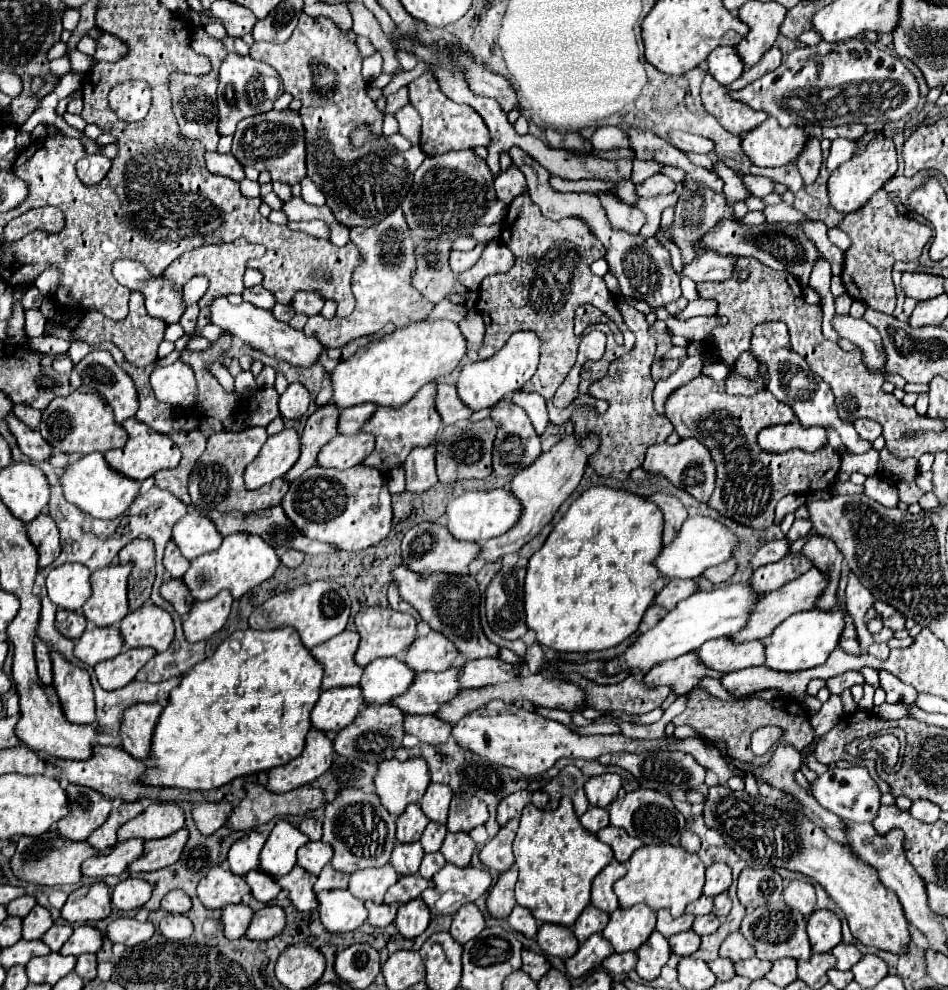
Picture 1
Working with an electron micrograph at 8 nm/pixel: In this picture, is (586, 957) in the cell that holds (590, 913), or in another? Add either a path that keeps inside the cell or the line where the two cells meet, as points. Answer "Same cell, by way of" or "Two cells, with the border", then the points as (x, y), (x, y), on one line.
Two cells, with the border (580, 943), (586, 942), (593, 934), (602, 933)

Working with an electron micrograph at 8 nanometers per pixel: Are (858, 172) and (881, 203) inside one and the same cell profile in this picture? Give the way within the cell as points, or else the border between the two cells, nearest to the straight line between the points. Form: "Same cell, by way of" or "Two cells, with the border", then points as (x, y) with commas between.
Two cells, with the border (846, 215), (849, 215), (850, 213), (853, 213), (857, 210), (862, 210), (866, 206), (866, 203), (880, 189), (883, 189)

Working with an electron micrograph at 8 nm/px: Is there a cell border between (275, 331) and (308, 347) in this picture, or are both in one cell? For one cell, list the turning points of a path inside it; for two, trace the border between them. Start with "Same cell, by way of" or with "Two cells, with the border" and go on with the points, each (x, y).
Same cell, by way of (293, 337)

